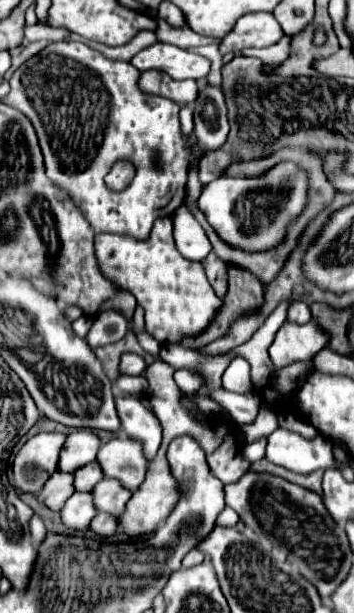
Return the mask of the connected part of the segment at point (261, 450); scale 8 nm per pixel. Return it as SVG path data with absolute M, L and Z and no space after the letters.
M266 437L260 441L260 443L256 444L248 444L245 445L242 449L242 455L244 459L255 462L260 461L264 457L265 454L265 448L266 448Z

